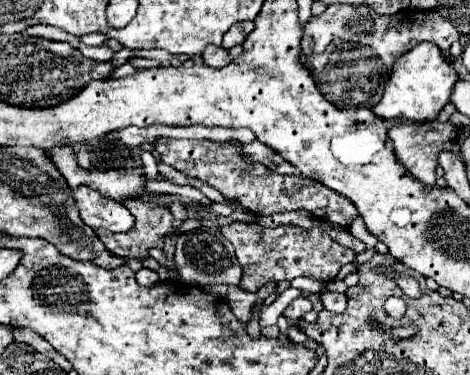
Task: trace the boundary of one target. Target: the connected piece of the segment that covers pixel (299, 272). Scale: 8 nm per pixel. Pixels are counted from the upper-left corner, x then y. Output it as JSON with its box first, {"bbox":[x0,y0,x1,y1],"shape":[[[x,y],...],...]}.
{"bbox":[221,221,355,291],"shape":[[[235,221],[227,227],[221,227],[221,233],[233,243],[237,259],[243,267],[241,287],[247,291],[259,291],[269,281],[285,281],[295,277],[313,277],[331,281],[337,277],[339,269],[355,259],[355,251],[333,241],[323,229],[301,229],[293,225],[281,225],[275,229],[261,227],[259,223]]]}

